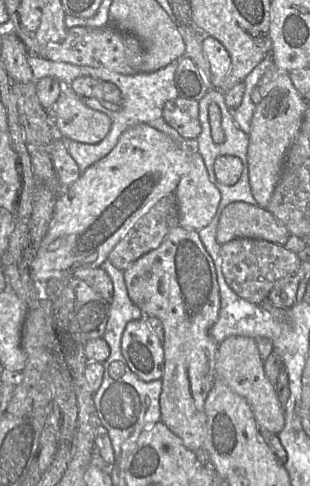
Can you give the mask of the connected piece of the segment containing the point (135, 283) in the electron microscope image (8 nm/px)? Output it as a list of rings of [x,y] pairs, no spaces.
[[[178,225],[168,232],[158,248],[137,259],[123,275],[132,302],[146,317],[157,317],[163,325],[165,365],[161,379],[161,421],[191,451],[204,449],[205,401],[216,380],[218,348],[210,336],[210,329],[220,313],[220,290],[214,262],[198,232]]]

